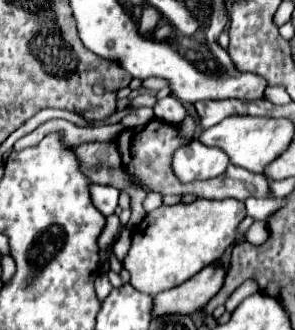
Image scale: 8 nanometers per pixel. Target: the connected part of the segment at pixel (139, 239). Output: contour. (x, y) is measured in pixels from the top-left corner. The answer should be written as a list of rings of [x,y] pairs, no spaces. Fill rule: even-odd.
[[[197,199],[193,203],[161,205],[147,213],[141,225],[137,225],[131,249],[123,259],[123,267],[131,275],[131,285],[141,293],[157,295],[185,283],[225,253],[235,241],[235,229],[243,219],[245,205],[237,199]]]

